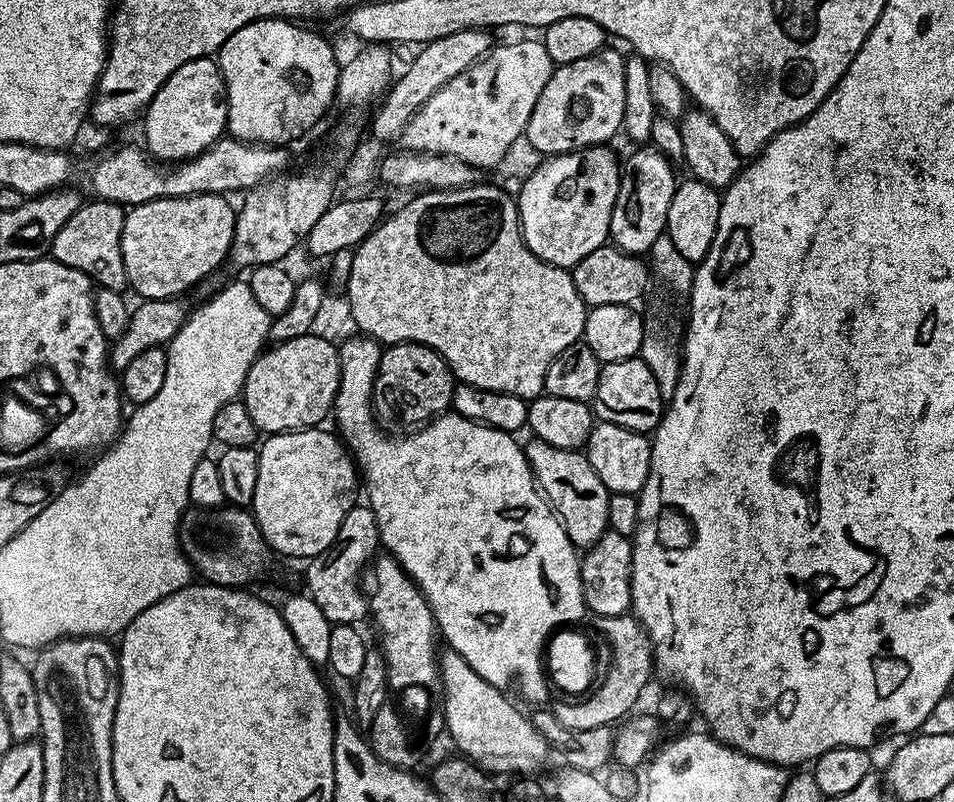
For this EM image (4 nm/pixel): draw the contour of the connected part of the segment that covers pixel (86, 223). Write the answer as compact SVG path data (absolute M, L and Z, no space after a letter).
M92 198L92 201L81 203L77 210L54 234L51 259L62 262L74 270L82 270L92 279L93 285L100 288L109 288L123 293L128 288L126 278L126 262L122 262L122 226L124 225L125 209L109 200Z

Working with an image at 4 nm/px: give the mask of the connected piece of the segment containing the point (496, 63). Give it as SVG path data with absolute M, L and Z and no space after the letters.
M539 39L495 45L473 68L462 70L458 78L450 78L450 82L446 82L419 108L406 126L403 147L410 152L427 152L430 156L451 156L481 170L495 169L514 140L525 135L538 96L550 81L553 69L552 59Z

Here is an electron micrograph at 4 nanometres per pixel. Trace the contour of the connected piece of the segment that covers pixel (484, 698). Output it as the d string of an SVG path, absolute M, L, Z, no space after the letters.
M447 646L441 647L438 652L438 663L440 666L438 688L441 688L441 690L444 691L444 705L442 705L442 711L444 713L444 727L447 735L452 735L452 740L454 743L456 743L455 751L459 753L459 755L471 760L472 763L484 769L485 773L488 774L496 774L492 772L516 772L512 774L515 774L520 778L532 778L537 774L540 774L536 772L543 770L544 763L547 762L548 756L550 757L550 749L548 746L548 741L545 740L541 732L536 731L531 719L529 719L527 715L523 716L523 714L520 713L519 710L516 709L506 697L504 697L505 693L501 691L501 689L496 688L490 682L486 682L486 678L482 678L479 674L477 674L476 671L474 671L474 669L472 669L470 666L470 662L466 662L466 658L462 658L462 654L458 654L453 650L453 648L449 648Z

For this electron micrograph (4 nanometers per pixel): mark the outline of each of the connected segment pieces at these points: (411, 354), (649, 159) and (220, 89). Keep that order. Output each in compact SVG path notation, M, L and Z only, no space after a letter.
M389 344L381 351L372 387L372 410L381 425L420 426L452 406L454 377L446 361L424 344Z
M640 146L623 161L620 173L620 189L610 214L608 239L615 247L631 256L648 254L654 241L666 232L666 214L670 211L670 198L678 183L673 161L668 160L657 148Z
M203 56L186 62L166 78L143 113L147 151L160 162L192 160L225 135L228 127L228 86L215 59Z

